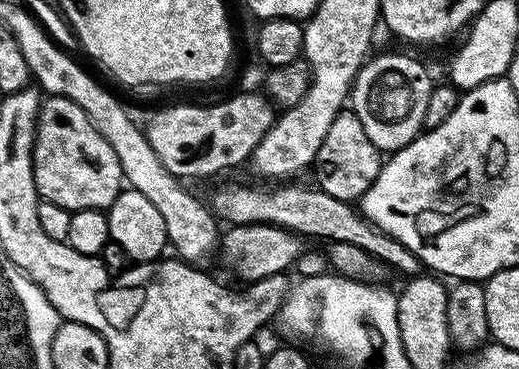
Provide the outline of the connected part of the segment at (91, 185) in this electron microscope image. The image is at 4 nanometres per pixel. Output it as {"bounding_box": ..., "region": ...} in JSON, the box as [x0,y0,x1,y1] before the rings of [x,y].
{"bounding_box":[33,95,125,212],"region":[[[47,95],[39,104],[33,145],[33,177],[40,200],[53,201],[53,205],[61,205],[69,212],[81,209],[107,211],[125,187],[117,153],[113,153],[109,141],[93,129],[93,121],[85,117],[81,105],[60,95]]]}

